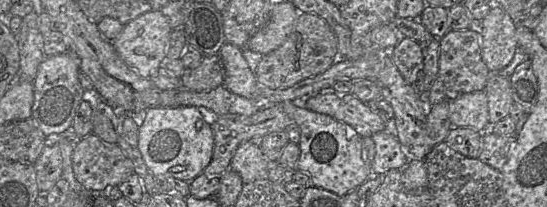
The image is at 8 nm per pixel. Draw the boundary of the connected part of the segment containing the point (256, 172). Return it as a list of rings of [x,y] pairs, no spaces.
[[[247,141],[237,148],[230,168],[241,176],[244,184],[247,184],[268,178],[269,171],[277,165],[278,162],[271,162],[259,146]]]

